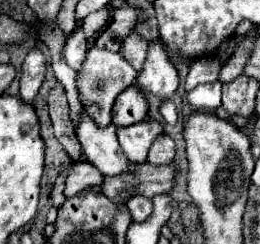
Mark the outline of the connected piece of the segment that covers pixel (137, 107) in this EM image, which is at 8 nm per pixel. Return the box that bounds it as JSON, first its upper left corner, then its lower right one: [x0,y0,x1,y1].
[112,85,148,127]

